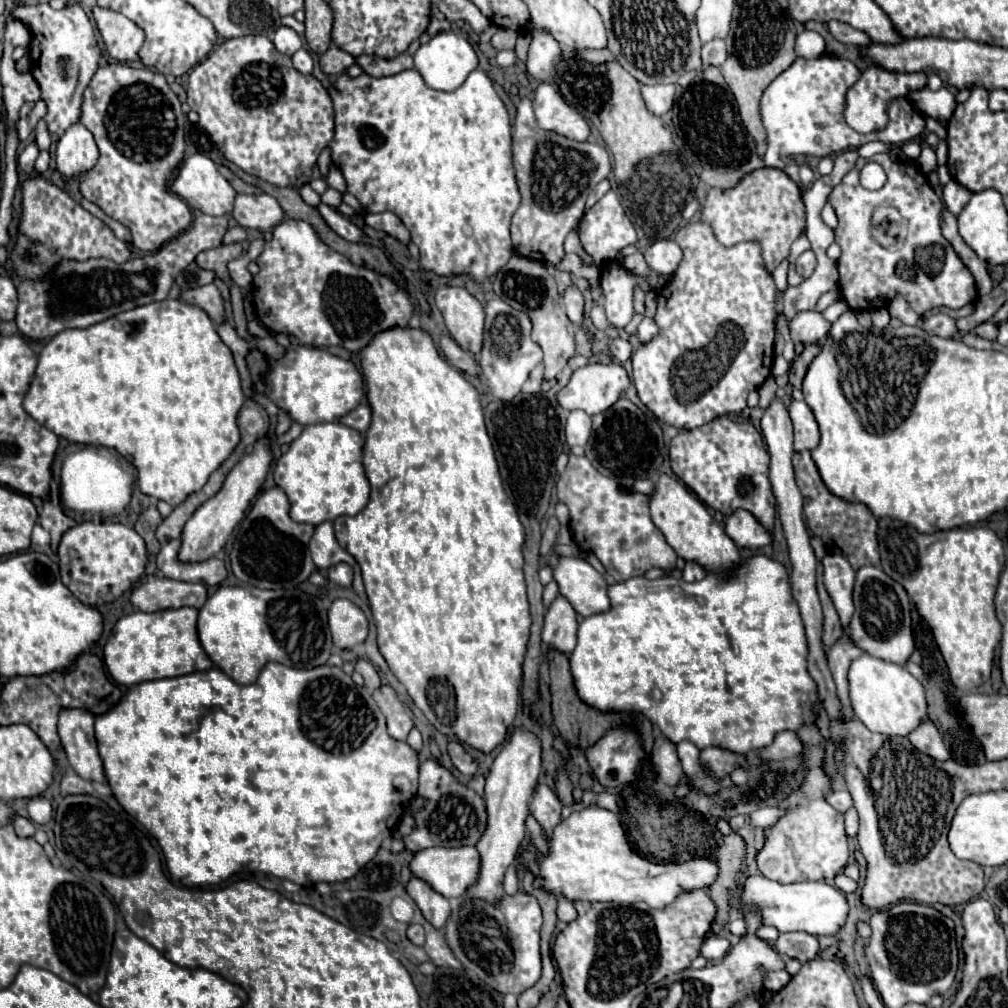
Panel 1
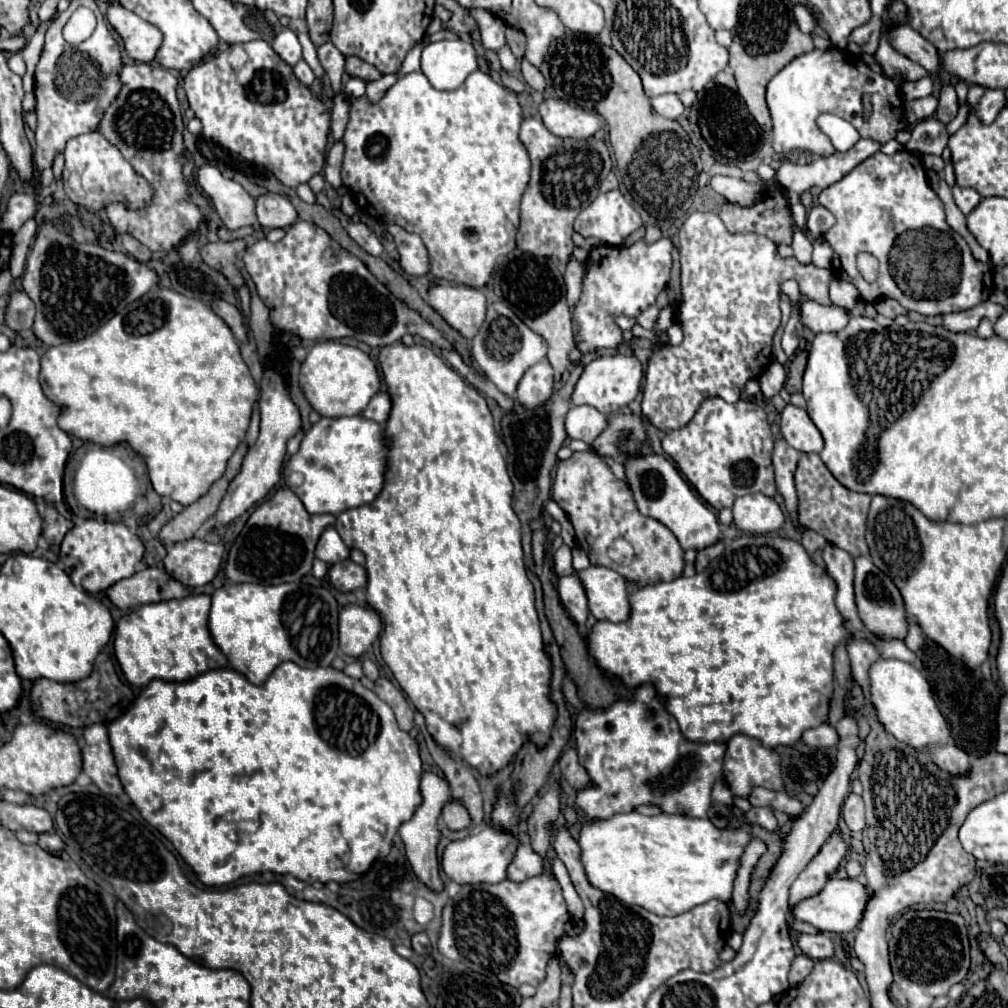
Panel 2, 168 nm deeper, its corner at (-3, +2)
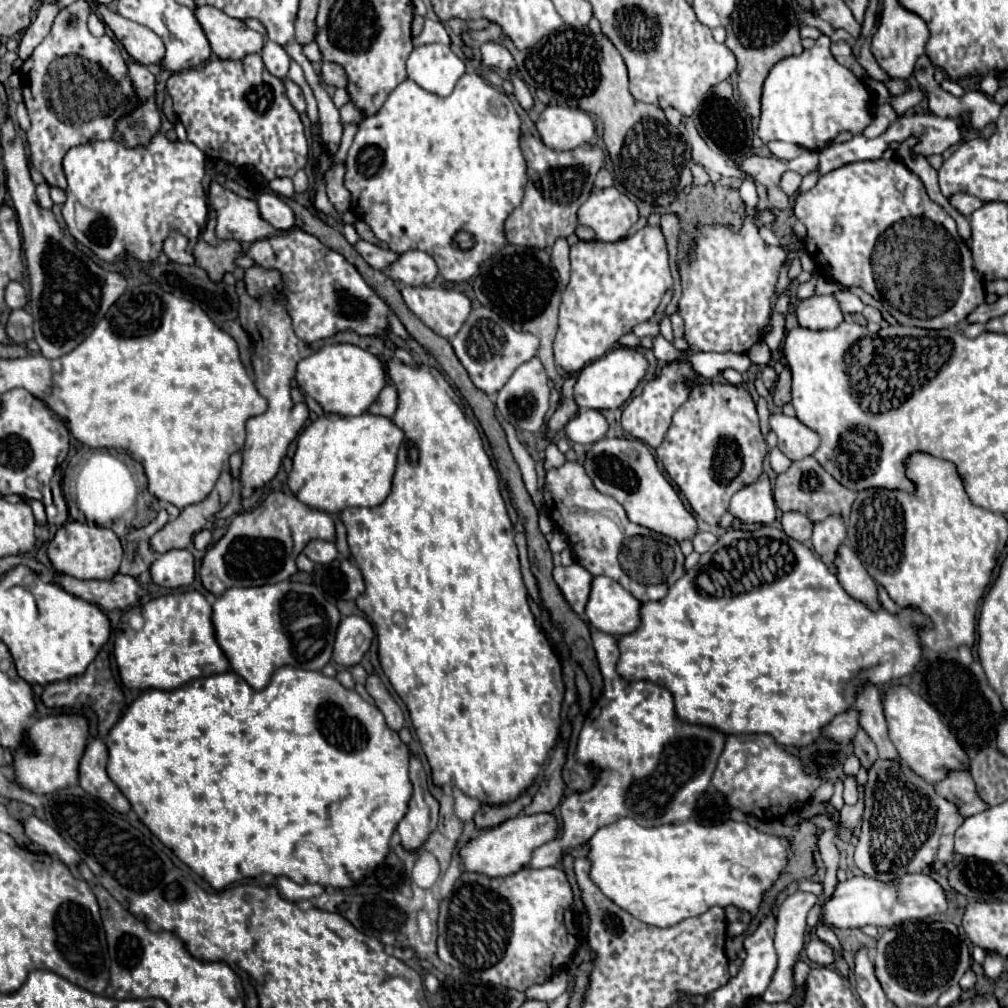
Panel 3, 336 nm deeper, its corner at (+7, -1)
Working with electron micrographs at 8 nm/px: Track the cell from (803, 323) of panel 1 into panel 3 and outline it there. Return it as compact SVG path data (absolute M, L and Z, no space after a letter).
M814 295L800 301L796 317L806 329L834 329L844 321L834 295Z

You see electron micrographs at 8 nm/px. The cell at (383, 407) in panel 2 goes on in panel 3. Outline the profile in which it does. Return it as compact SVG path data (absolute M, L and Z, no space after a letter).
M386 385L386 387L380 391L378 399L370 405L368 411L374 413L374 415L392 417L392 415L396 413L396 407L398 407L398 393L396 393L394 385Z

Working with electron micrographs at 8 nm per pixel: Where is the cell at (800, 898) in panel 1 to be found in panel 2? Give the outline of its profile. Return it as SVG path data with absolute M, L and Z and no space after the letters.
M832 876L826 882L826 886L816 896L810 896L806 900L800 900L792 908L792 916L796 920L802 920L802 922L812 924L814 928L818 928L822 932L838 932L838 934L844 934L844 932L852 932L858 926L858 922L862 918L862 910L866 906L866 898L868 898L868 890L860 882L850 880L850 878L838 880L838 878Z

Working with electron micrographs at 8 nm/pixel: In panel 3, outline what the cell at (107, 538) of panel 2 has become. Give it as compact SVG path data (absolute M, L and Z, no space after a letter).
M64 523L54 539L48 545L48 557L58 573L76 577L76 579L110 579L118 573L122 561L122 545L112 529L106 527L90 527L86 523Z

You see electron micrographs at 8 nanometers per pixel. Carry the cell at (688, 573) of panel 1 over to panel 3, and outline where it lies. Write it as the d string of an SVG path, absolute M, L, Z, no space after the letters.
M698 531L692 537L692 545L694 545L696 553L706 553L714 543L716 543L716 535L710 531Z

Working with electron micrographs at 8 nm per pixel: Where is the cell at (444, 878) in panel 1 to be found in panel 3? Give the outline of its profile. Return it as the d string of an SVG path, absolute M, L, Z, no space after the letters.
M538 813L538 815L520 815L514 819L504 821L496 829L488 829L488 833L480 833L476 839L468 841L460 849L462 865L466 871L484 873L488 877L504 877L520 871L532 859L534 849L552 841L558 835L558 821L552 813Z

